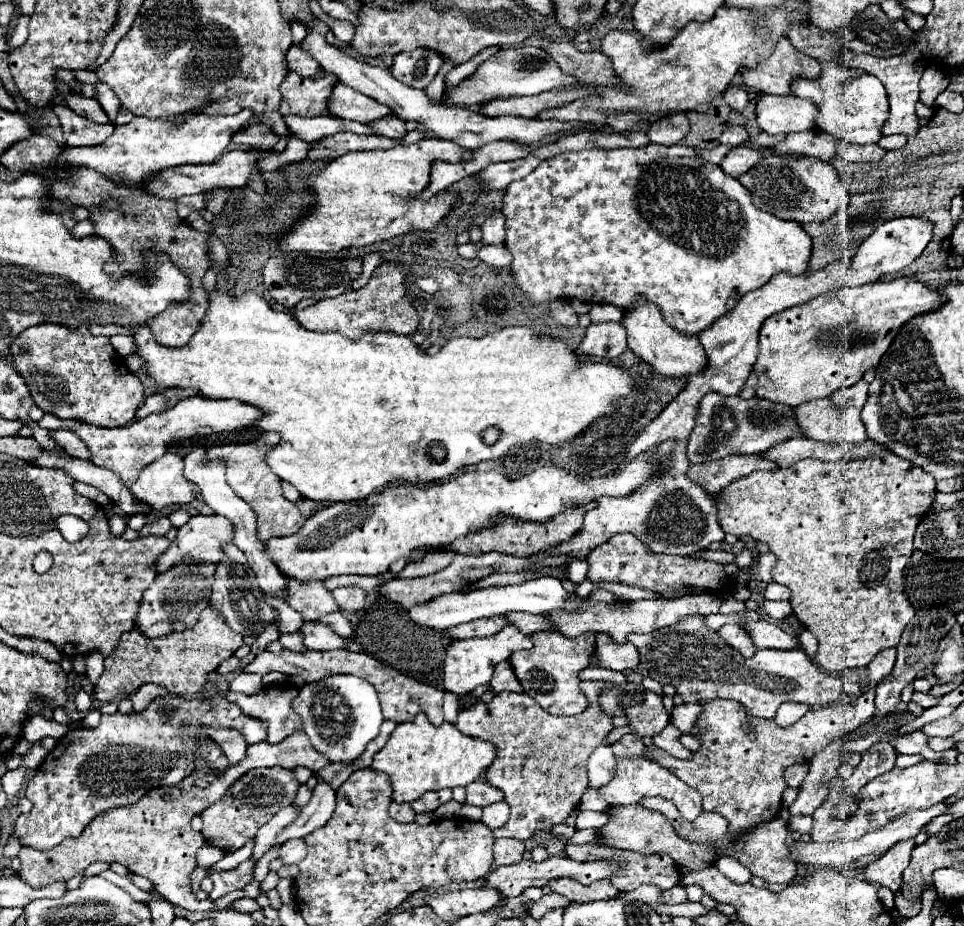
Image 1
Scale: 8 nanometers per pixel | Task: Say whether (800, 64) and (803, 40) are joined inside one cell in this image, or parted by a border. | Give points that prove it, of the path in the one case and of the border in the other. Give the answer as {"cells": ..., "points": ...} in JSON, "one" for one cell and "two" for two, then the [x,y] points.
{"cells":"two","points":[[787,36],[790,43],[798,51],[816,59],[821,67],[820,74],[817,77],[796,77],[790,85],[791,94]]}

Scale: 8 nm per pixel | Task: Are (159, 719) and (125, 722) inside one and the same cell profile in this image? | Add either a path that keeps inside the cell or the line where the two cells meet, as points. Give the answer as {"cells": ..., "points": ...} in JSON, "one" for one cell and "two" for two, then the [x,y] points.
{"cells":"one","points":[[137,729]]}

